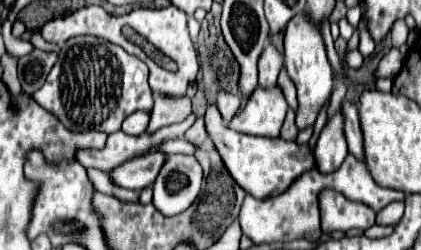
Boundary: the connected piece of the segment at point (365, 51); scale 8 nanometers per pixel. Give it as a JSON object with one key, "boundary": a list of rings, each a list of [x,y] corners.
{"boundary":[[[360,21],[360,27],[358,27],[358,31],[360,31],[360,53],[364,55],[364,57],[368,57],[368,55],[372,55],[372,51],[374,51],[374,41],[372,41],[372,37],[370,37],[370,33],[366,31],[366,27],[364,27],[364,21]]]}

